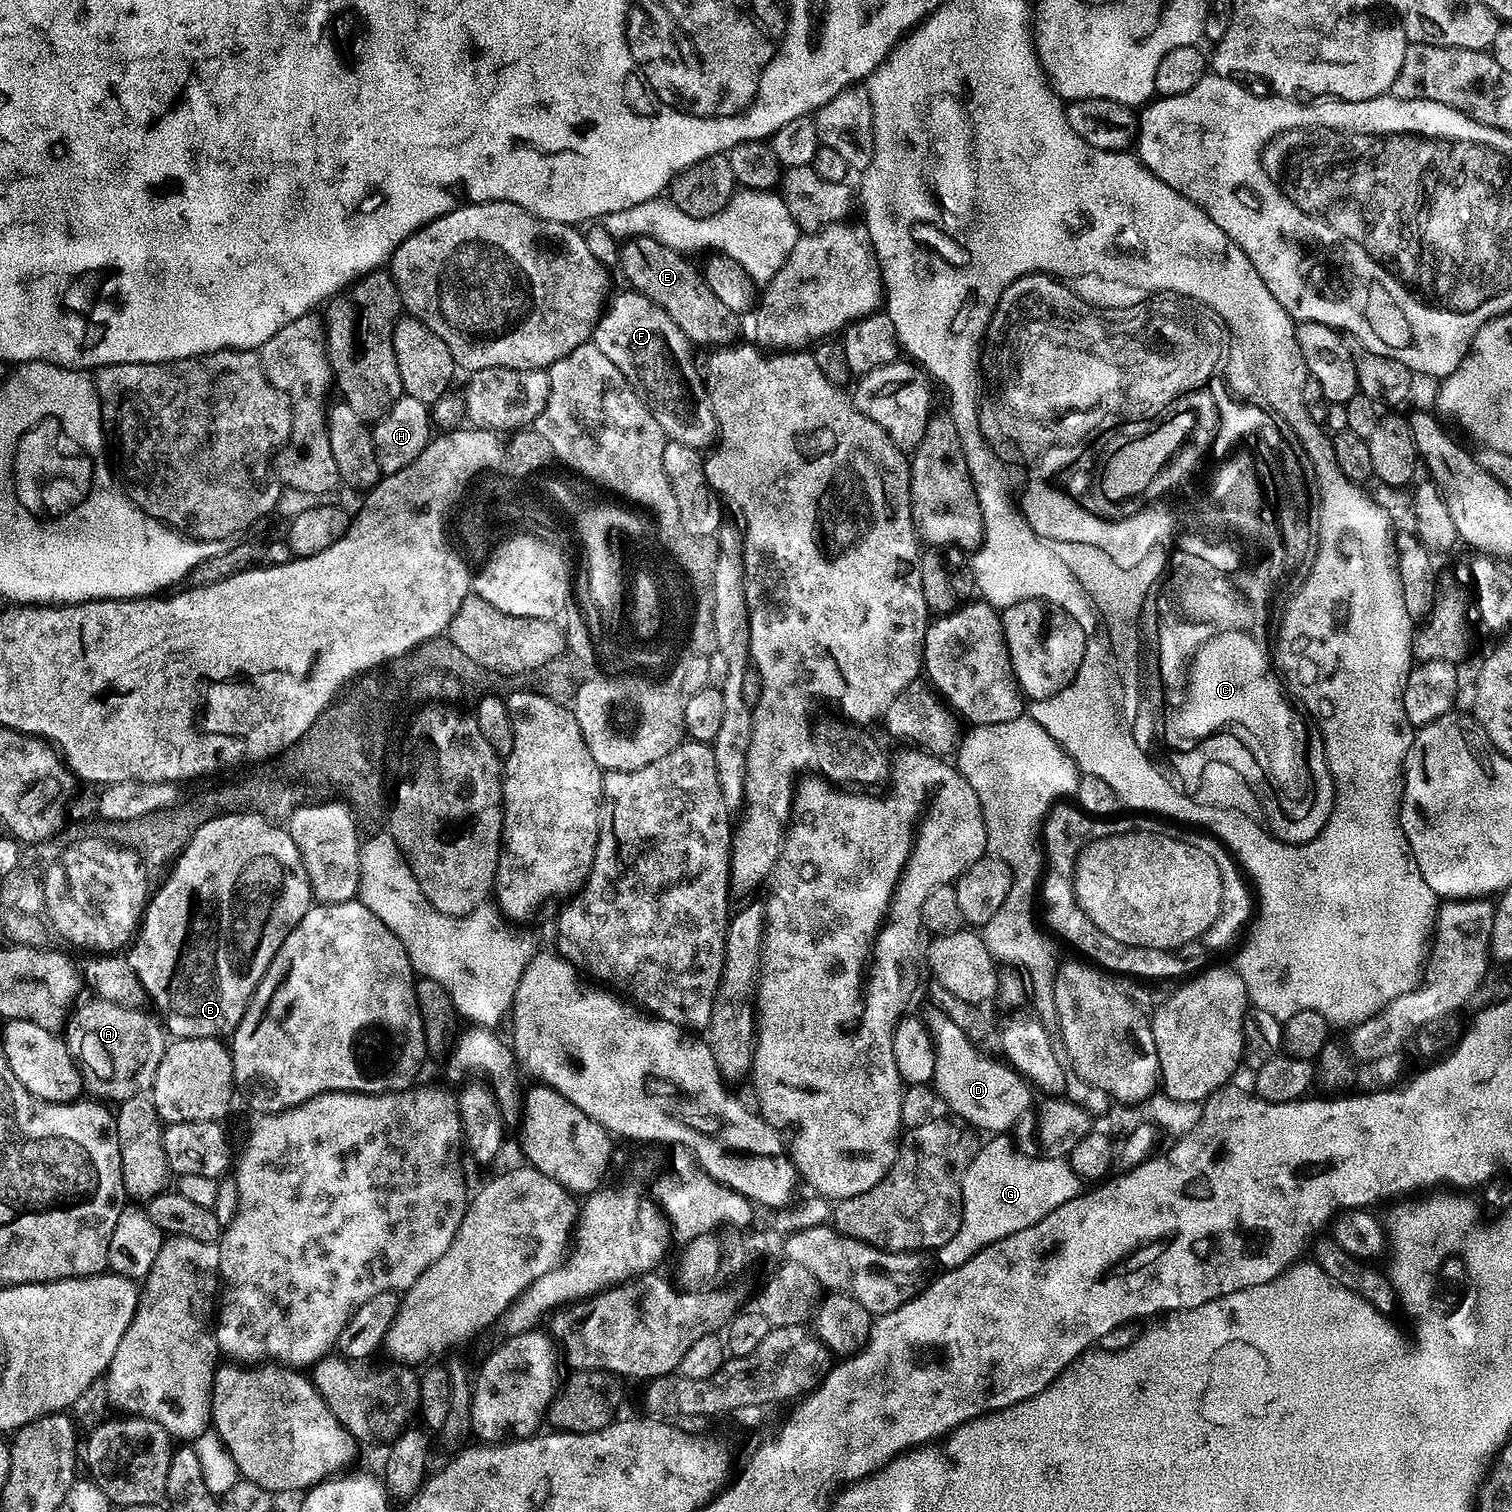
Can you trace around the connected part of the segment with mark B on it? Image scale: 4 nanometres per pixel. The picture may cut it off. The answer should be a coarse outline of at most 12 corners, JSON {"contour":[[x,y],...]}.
{"contour":[[206,822],[126,959],[173,1037],[231,1037],[314,907],[287,827]]}

